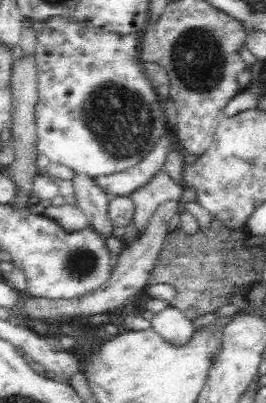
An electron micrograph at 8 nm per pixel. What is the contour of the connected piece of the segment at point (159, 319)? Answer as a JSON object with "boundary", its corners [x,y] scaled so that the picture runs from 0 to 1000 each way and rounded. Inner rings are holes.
{"boundary":[[[635,757],[579,782],[568,814],[632,851],[692,856],[733,816],[729,801],[695,784],[695,774],[680,759]]]}

